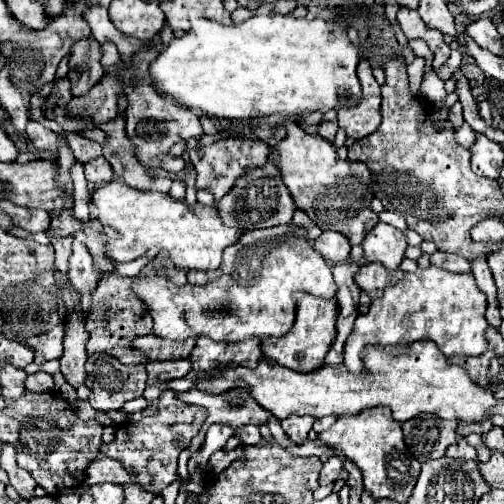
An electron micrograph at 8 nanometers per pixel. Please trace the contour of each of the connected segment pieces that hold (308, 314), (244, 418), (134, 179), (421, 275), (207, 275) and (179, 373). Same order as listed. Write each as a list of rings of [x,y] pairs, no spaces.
[[[295,294],[294,299],[297,304],[297,318],[295,318],[291,332],[287,332],[281,338],[265,338],[261,342],[261,350],[275,364],[291,368],[295,372],[313,372],[319,366],[323,366],[325,354],[335,340],[335,334],[337,334],[335,322],[339,316],[339,306],[335,298],[325,300],[325,298],[311,296],[311,294]]]
[[[193,388],[191,392],[177,394],[177,398],[185,404],[201,406],[209,414],[207,424],[201,426],[201,432],[191,442],[193,450],[197,450],[203,444],[207,428],[215,422],[229,424],[233,428],[241,428],[241,426],[247,426],[247,424],[261,426],[261,424],[267,424],[273,418],[271,412],[261,408],[251,398],[247,388],[235,388],[235,390],[229,390],[225,394],[207,394],[207,392],[201,392],[199,388]]]
[[[117,114],[111,122],[103,124],[101,130],[107,134],[103,156],[111,164],[113,172],[125,180],[125,184],[137,190],[165,192],[169,188],[171,180],[155,180],[153,176],[149,176],[149,168],[143,168],[143,164],[137,160],[135,148],[131,146],[131,140],[125,136],[125,116],[123,114]]]
[[[437,266],[417,268],[395,286],[389,286],[383,298],[371,300],[367,314],[357,316],[343,350],[345,366],[349,372],[361,374],[361,350],[367,344],[411,344],[423,338],[433,340],[445,356],[481,356],[487,350],[485,310],[487,298],[477,288],[473,274],[453,274]]]
[[[193,270],[187,272],[187,282],[189,284],[207,284],[217,276],[217,272],[207,272],[207,270]]]
[[[167,360],[167,362],[147,362],[149,384],[155,386],[159,382],[169,382],[175,378],[183,378],[191,370],[189,360]]]

